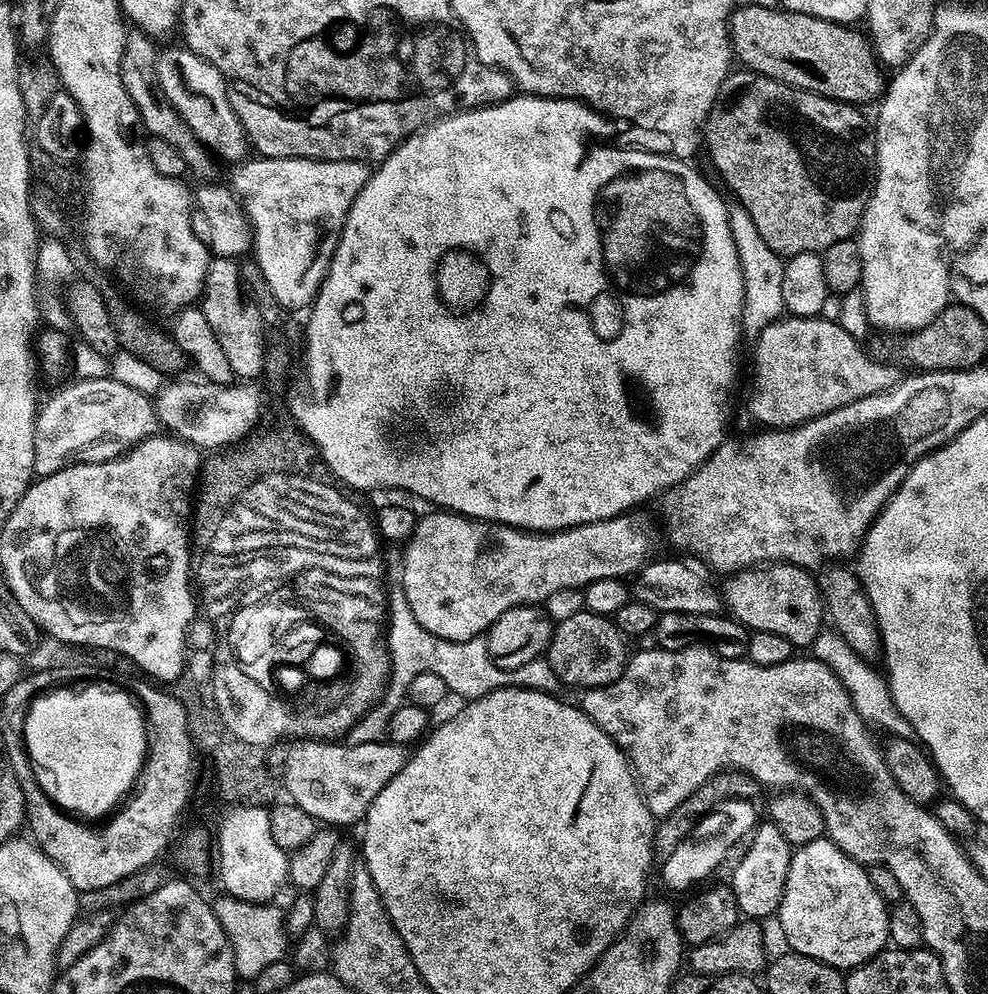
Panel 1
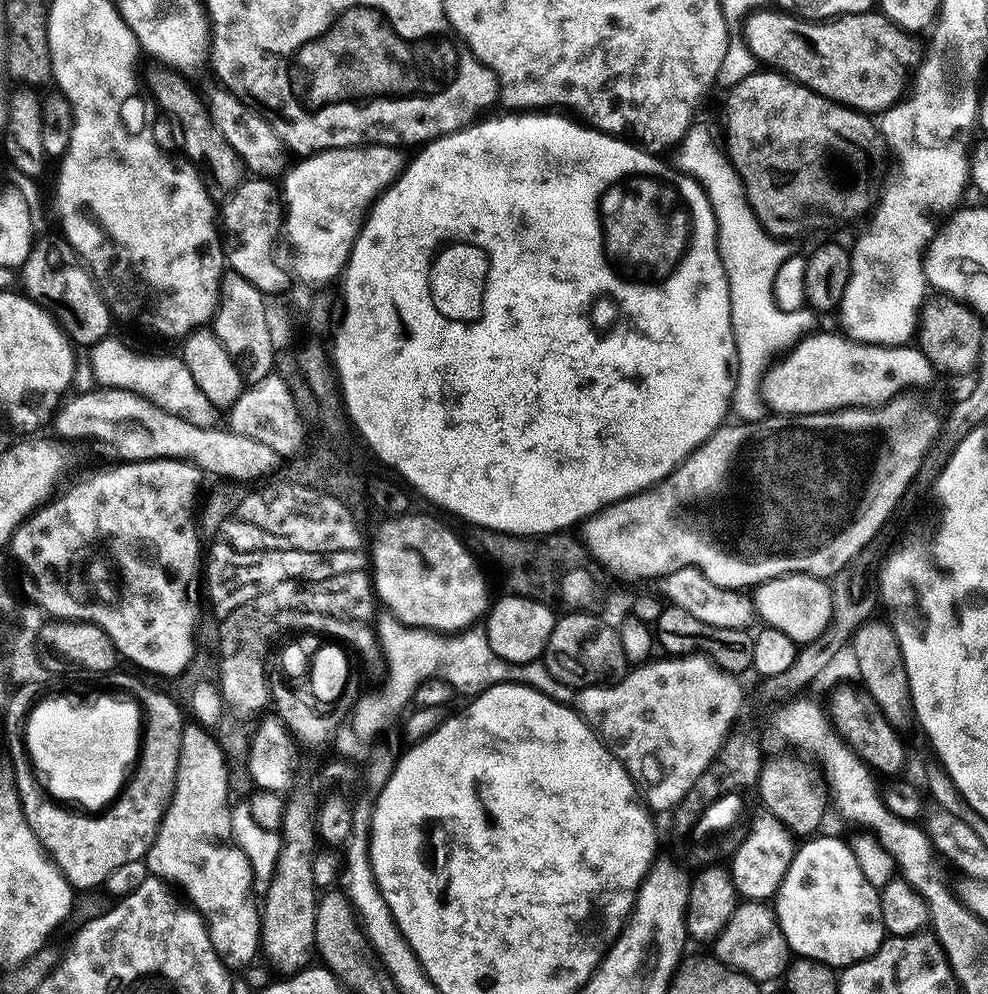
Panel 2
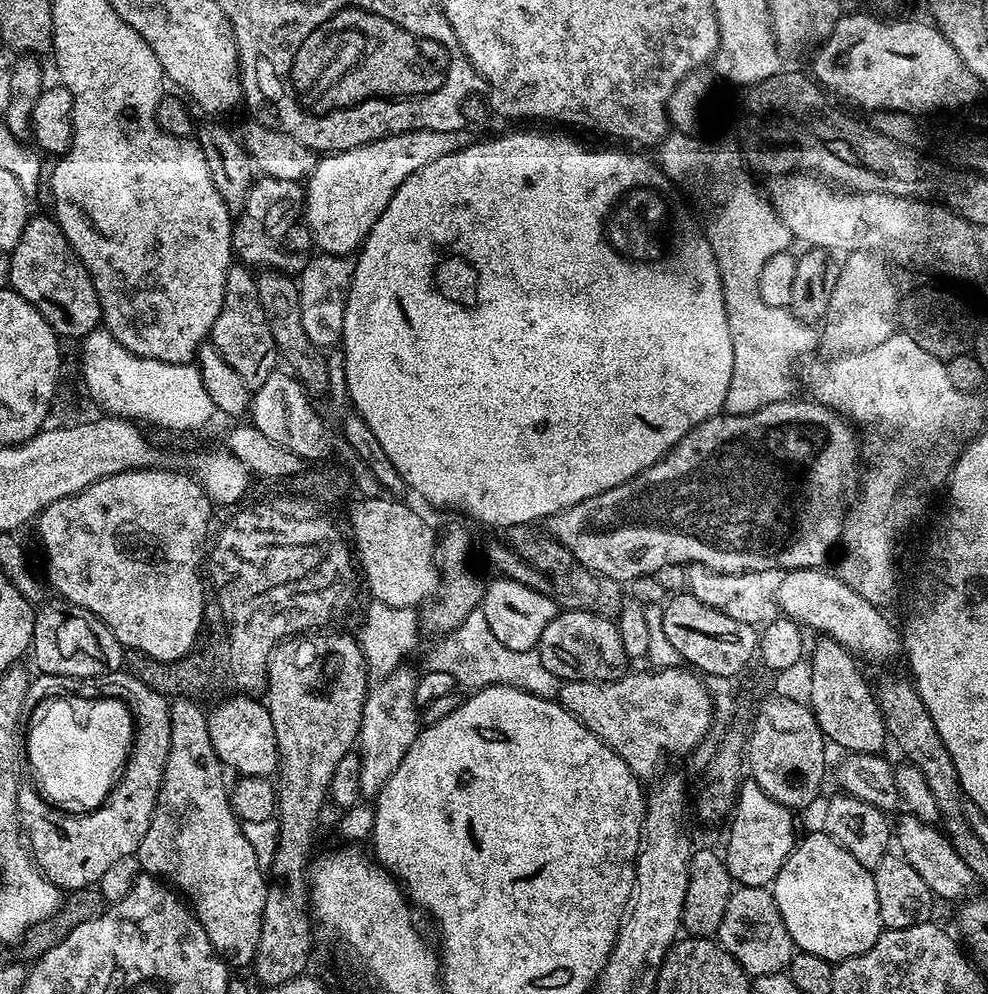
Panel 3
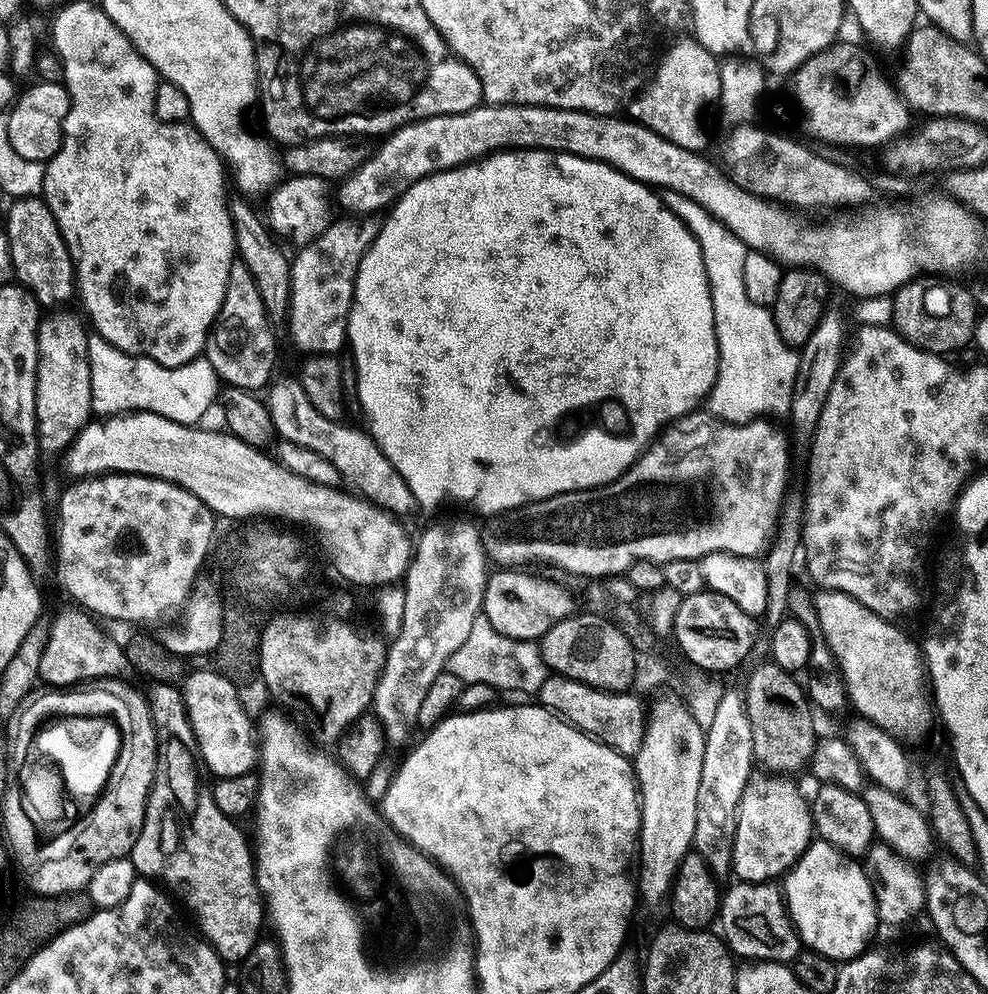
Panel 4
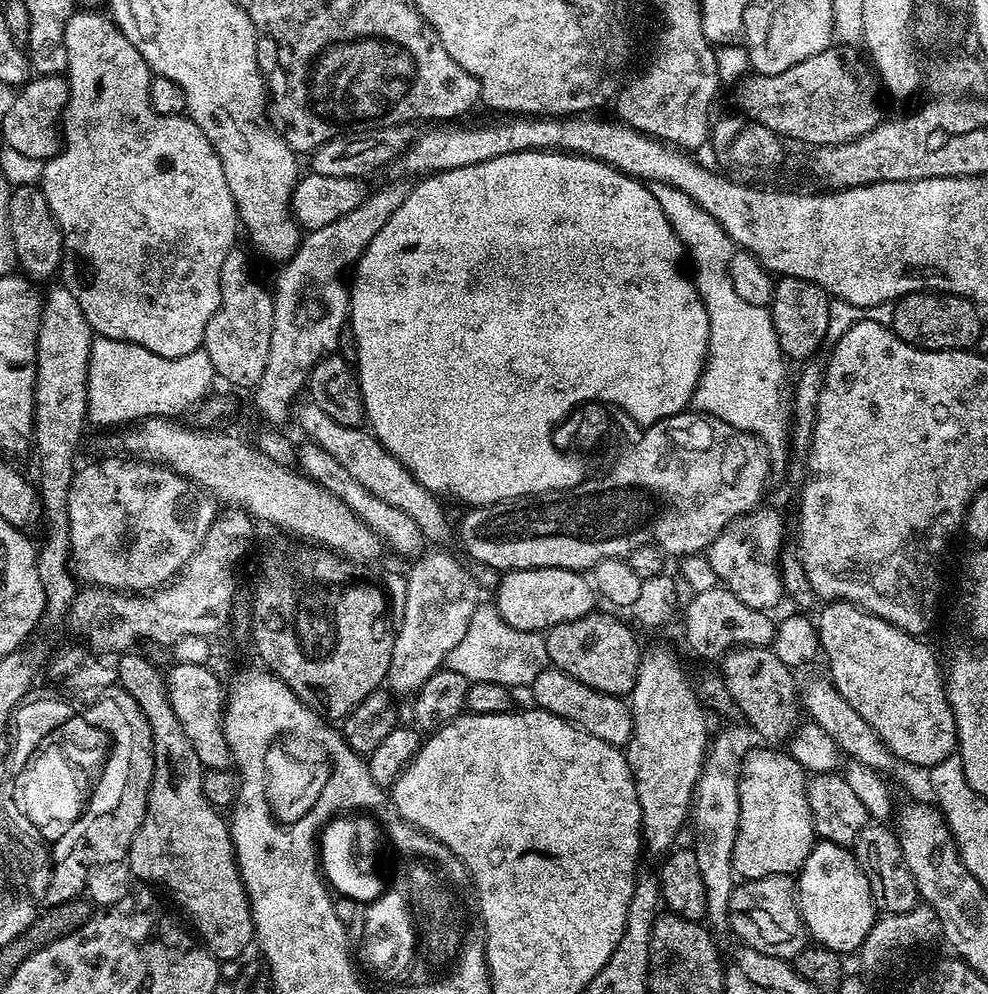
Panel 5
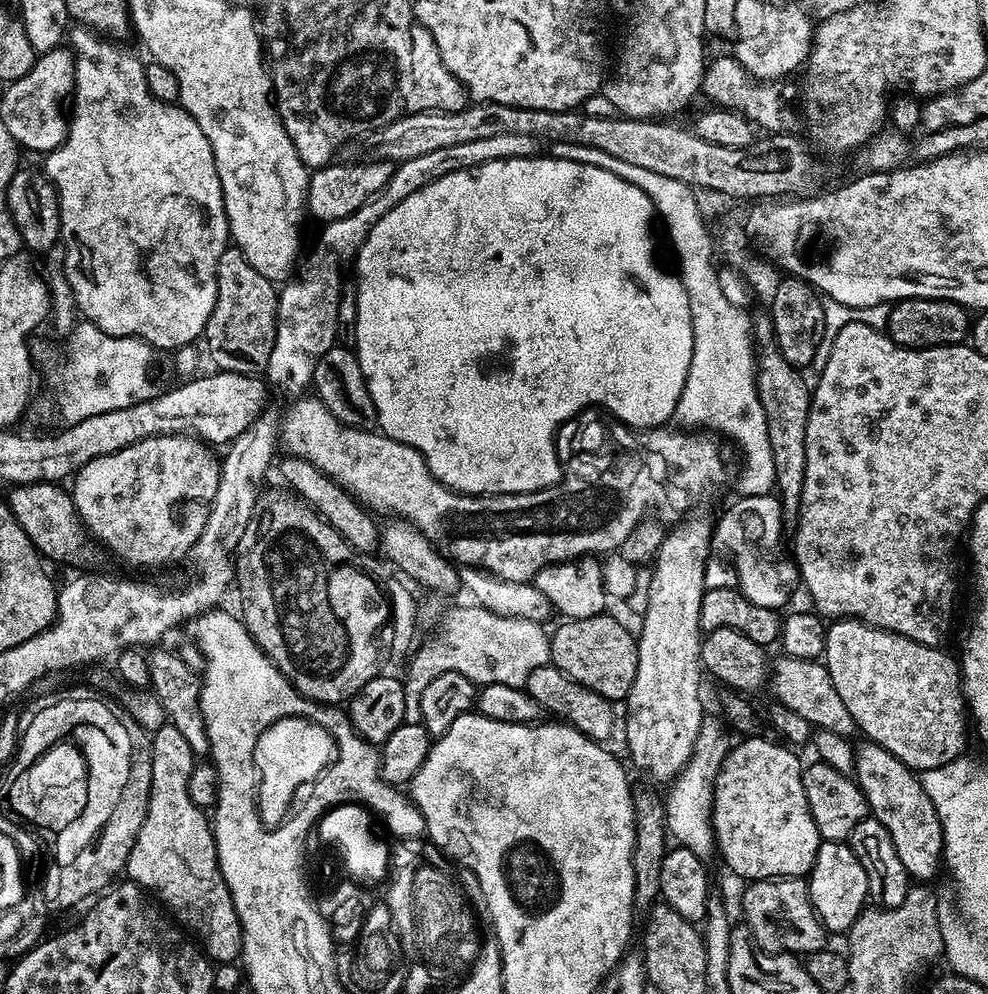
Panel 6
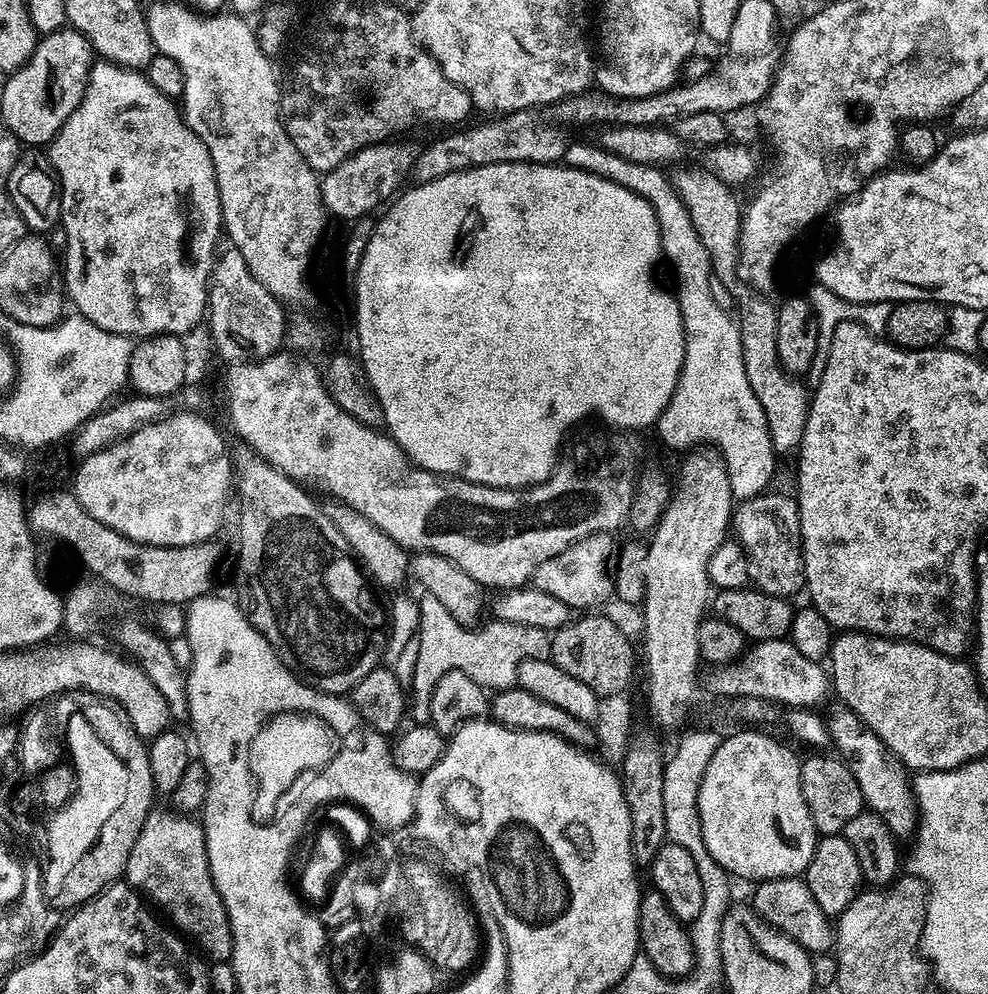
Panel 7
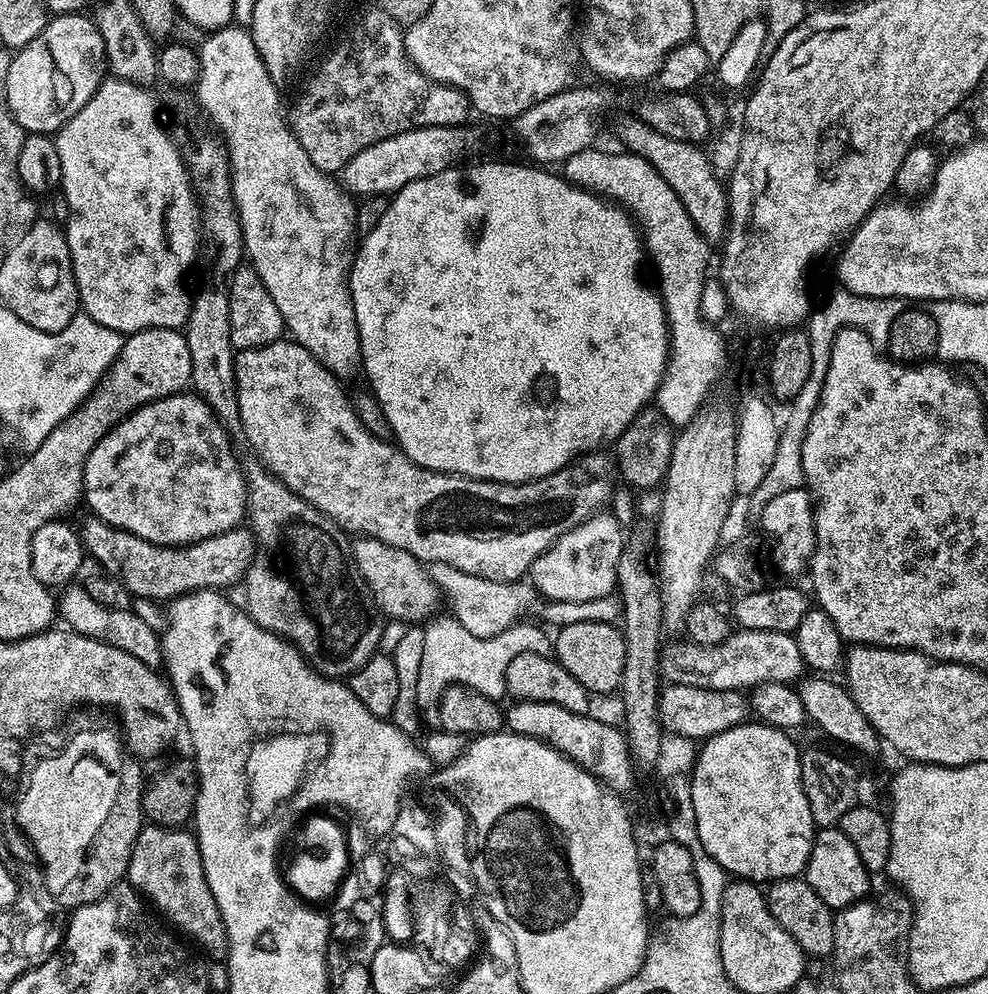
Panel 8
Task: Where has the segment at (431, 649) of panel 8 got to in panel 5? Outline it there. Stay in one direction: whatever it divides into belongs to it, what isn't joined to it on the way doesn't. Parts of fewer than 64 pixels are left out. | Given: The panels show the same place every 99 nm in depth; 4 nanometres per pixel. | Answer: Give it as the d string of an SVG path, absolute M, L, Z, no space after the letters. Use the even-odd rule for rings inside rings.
M477 606L473 610L469 625L466 626L466 634L463 634L462 640L450 650L446 667L462 674L469 682L498 682L505 684L509 690L517 690L516 688L522 687L523 684L524 687L530 686L534 678L538 678L538 674L542 674L542 670L549 667L546 639L541 633L518 630L510 626L497 614L495 607Z

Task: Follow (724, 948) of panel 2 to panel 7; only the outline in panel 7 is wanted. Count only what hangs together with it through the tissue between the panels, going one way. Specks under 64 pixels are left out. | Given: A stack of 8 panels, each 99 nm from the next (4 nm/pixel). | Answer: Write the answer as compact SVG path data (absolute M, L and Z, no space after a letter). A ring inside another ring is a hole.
M787 876L781 880L761 880L755 888L756 893L750 897L750 903L768 925L801 944L809 954L828 954L833 951L833 921L822 910L822 906L814 902L814 894L810 894L803 879Z

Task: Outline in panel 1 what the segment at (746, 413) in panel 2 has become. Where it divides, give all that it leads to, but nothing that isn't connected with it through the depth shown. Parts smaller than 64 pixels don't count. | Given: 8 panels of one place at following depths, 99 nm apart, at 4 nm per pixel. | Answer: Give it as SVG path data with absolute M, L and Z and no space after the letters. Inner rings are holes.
M732 206L728 209L729 232L736 248L737 260L740 263L742 282L744 283L744 314L742 328L745 333L759 334L770 322L785 315L782 298L782 280L785 261L758 234L758 226L750 218L745 208Z

